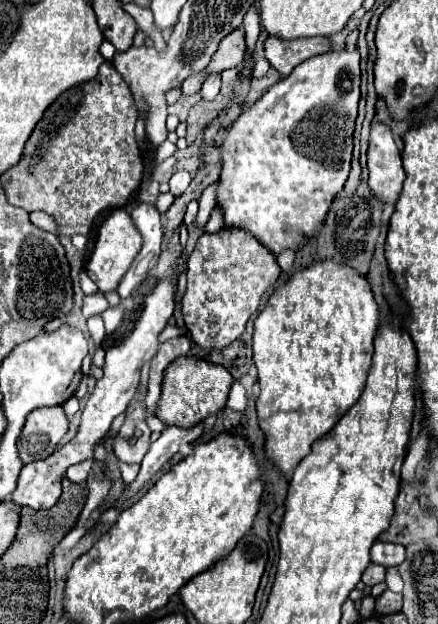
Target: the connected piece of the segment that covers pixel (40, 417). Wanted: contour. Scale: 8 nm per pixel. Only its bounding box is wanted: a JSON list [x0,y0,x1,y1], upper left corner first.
[18,406,68,464]

